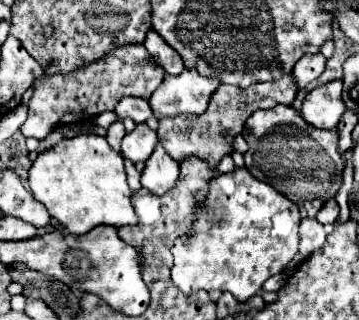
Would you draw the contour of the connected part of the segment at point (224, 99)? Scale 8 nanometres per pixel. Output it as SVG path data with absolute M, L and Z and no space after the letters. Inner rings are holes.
M283 75L283 79L277 81L267 81L267 83L257 83L251 85L247 89L239 89L235 85L221 85L209 101L209 107L203 115L181 115L175 119L161 119L159 121L159 141L165 147L165 151L175 159L175 161L183 161L185 157L199 157L203 161L207 161L207 165L217 171L219 161L225 155L233 153L233 139L243 131L243 123L247 121L247 117L257 111L257 109L271 109L279 103L283 105L293 105L295 97L299 93L299 87L295 87L293 75Z

